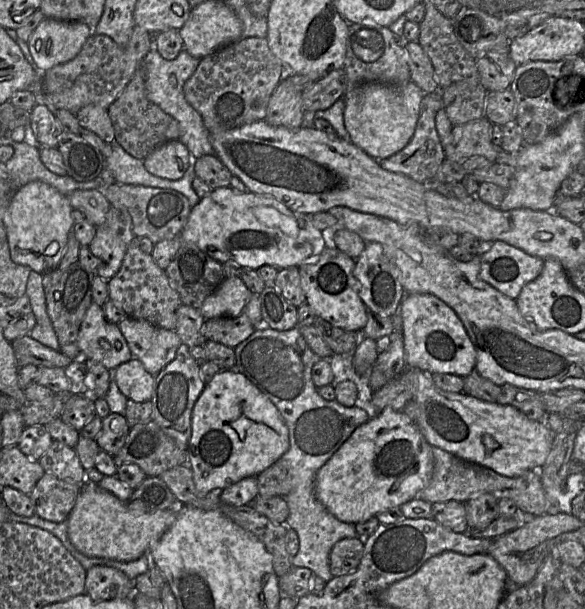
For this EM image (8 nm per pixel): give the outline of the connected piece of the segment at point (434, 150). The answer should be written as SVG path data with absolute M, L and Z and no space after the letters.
M438 89L431 93L424 93L421 103L420 114L415 132L409 143L396 154L376 159L379 165L390 172L405 175L413 180L427 183L433 180L438 168L445 161L445 151L436 129L436 115L443 108L442 90Z

